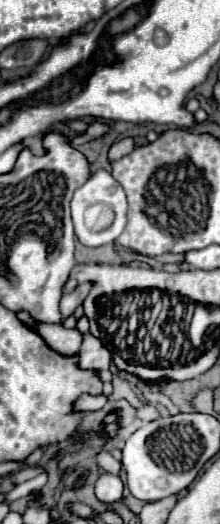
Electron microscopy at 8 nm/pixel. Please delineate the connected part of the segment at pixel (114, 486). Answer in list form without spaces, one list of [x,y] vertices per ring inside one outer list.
[[[100,474],[96,480],[96,498],[104,504],[114,504],[122,498],[122,480],[116,474]]]

